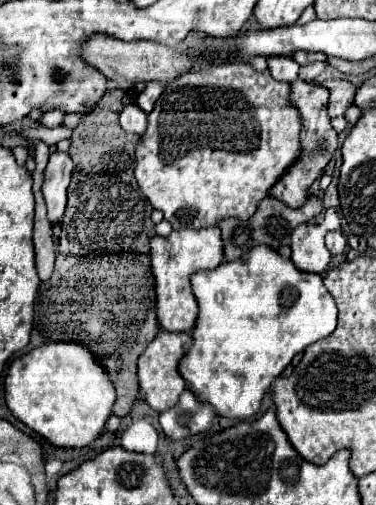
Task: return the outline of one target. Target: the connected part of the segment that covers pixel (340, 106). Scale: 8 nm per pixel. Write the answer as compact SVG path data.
M326 78L322 82L322 86L326 86L330 90L328 116L330 118L344 116L344 112L348 110L348 106L352 106L352 102L354 102L356 86L352 82L348 82L348 80L338 80L338 78Z

